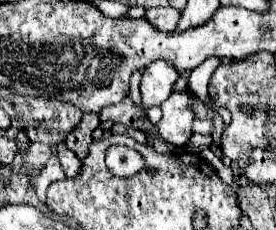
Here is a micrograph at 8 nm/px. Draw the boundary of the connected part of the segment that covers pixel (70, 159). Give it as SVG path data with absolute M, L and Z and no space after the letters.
M59 143L59 145L55 147L55 151L57 151L57 157L59 157L59 161L61 161L61 167L63 167L65 175L67 175L67 177L75 177L75 175L79 173L79 169L81 169L81 161L75 157L75 153L69 151L65 143Z

